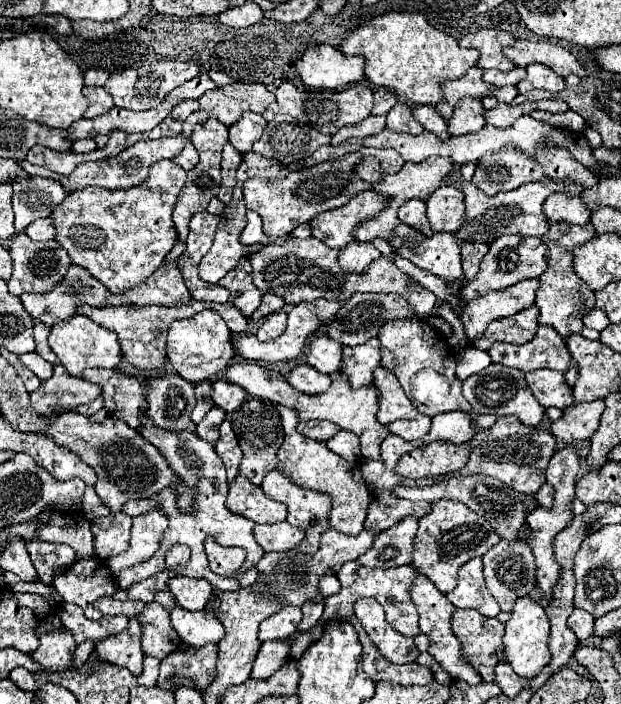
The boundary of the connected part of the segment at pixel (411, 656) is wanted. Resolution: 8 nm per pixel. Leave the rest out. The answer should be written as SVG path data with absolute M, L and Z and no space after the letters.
M359 599L355 603L355 615L361 621L363 629L367 631L369 639L377 645L381 655L395 663L395 665L405 665L413 663L419 657L419 651L413 643L411 637L405 637L397 633L387 621L383 607L375 599Z

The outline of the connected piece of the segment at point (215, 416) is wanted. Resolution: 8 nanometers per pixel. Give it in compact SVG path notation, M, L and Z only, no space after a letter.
M213 407L213 409L205 415L205 419L197 425L197 435L199 435L201 439L209 441L209 443L219 441L219 425L223 423L223 419L225 419L223 409Z

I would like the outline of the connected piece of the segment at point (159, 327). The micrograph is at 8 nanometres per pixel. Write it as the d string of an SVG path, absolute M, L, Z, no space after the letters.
M191 301L187 305L179 305L179 307L105 307L105 309L95 309L95 307L79 307L77 311L81 315L91 317L91 321L103 325L109 331L115 331L119 337L119 345L123 351L123 357L137 369L143 371L165 371L167 365L167 347L165 347L165 337L167 337L167 329L173 321L177 319L185 319L191 317L203 309L213 309L217 311L231 331L232 334L240 334L247 329L247 319L243 317L243 313L239 313L239 309L235 309L229 303L199 303L199 301Z

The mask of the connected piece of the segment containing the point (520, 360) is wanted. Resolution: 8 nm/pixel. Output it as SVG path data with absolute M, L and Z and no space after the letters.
M539 327L537 335L523 345L495 342L488 354L492 362L515 367L523 373L543 367L567 371L571 365L571 355L565 347L565 341L559 337L559 333L555 333L555 329L549 327Z

